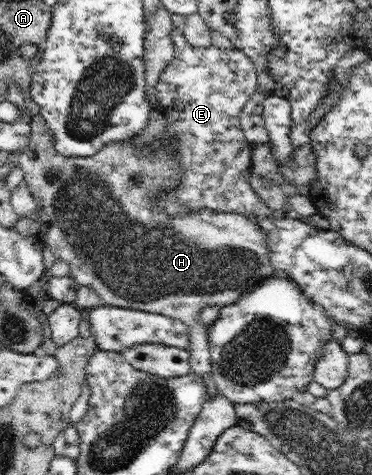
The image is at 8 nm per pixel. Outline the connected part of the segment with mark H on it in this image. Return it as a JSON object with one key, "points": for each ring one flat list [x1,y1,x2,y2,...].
{"points":[[159,109,150,111,148,124,141,135,135,135,129,141,109,143,99,153,87,158,61,156,55,150,49,126,40,113,30,119,30,131,31,141,19,152,18,167,25,174,24,181,39,209,39,241,47,245,56,258,69,265,69,276,77,286,87,286,96,291,100,303,161,313,188,325,190,340,186,349,190,371,205,380,207,400,213,399,218,391,210,375,208,326,199,322,199,313,209,306,233,305,243,293,274,275,274,268,269,263,267,234,241,213,215,213,202,208,182,217,171,217,159,210,161,204,157,197,163,197,166,191,177,187,181,181,179,157,171,148,175,138,167,146,149,152,151,141,167,135,165,114]]}

